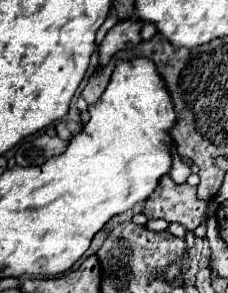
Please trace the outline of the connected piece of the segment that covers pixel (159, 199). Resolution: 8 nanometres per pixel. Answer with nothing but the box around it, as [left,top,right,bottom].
[144,175,208,231]

